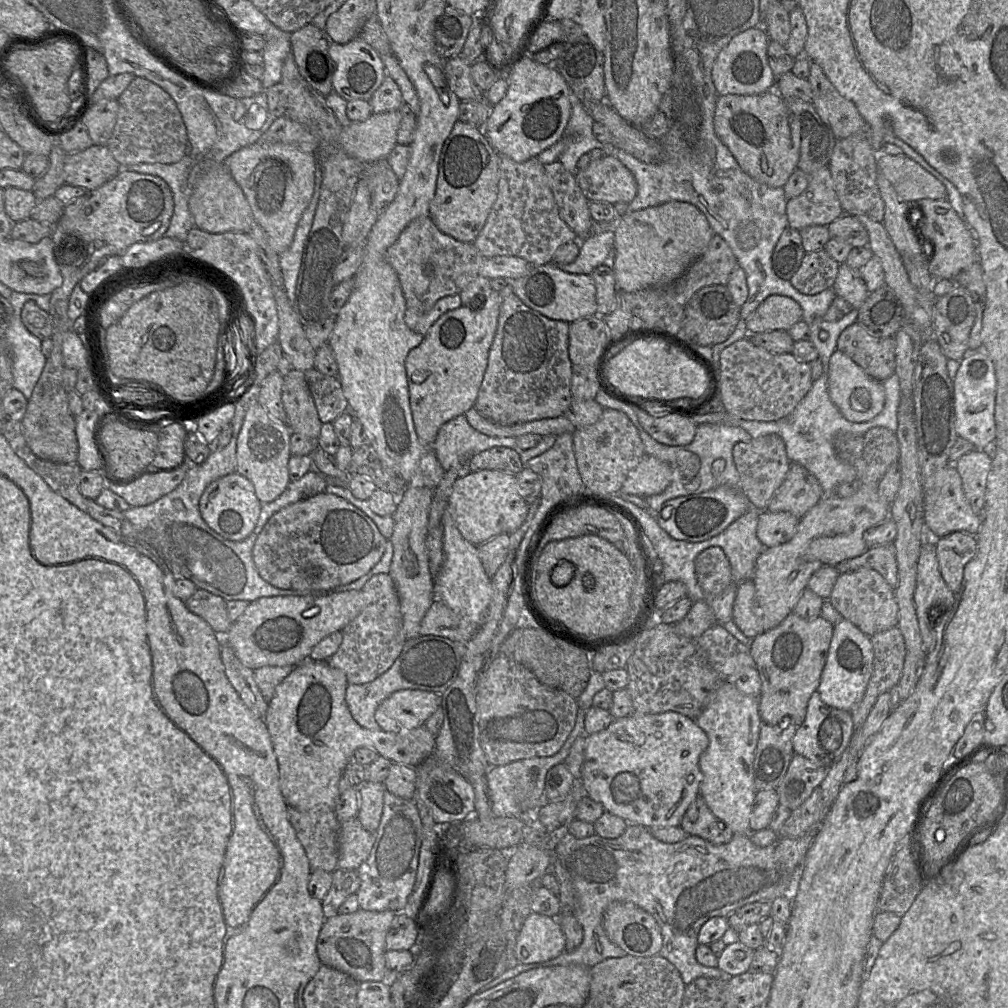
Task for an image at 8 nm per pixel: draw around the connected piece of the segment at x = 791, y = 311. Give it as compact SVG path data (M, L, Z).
M770 295L745 322L748 334L756 334L773 330L788 331L801 321L802 317L802 308L794 299L782 295Z

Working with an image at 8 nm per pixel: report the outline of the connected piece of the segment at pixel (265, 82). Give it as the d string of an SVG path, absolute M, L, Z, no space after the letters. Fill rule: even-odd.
M272 38L267 40L262 51L264 59L264 73L261 83L264 90L281 83L282 68L289 54L292 53L290 40Z

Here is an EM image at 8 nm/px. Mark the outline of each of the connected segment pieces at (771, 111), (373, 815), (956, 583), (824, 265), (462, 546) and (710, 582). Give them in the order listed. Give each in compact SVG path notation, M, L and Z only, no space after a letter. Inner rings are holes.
M775 90L757 95L719 96L714 113L714 129L741 169L761 184L783 188L797 168L799 148L792 143L789 112L785 99Z
M364 782L359 787L360 808L357 818L369 832L375 833L379 827L385 790L384 783L379 782Z
M955 532L933 540L941 575L948 588L957 593L962 585L965 566L977 554L976 537Z
M824 249L806 252L789 281L800 293L815 295L833 287L839 265Z
M445 509L441 518L444 561L434 577L434 599L441 600L451 610L470 622L484 624L492 598L492 582L482 566L478 547L463 538L450 512Z
M709 547L695 558L695 575L704 592L721 594L731 582L731 566L720 547Z

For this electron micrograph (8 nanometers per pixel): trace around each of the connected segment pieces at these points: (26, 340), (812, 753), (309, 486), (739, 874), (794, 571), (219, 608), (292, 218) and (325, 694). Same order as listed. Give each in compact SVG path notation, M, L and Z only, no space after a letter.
M13 291L11 298L8 299L13 307L13 316L11 323L4 334L7 351L11 359L12 374L13 374L13 388L20 391L24 397L29 400L33 389L43 371L47 358L41 351L41 340L31 334L22 322L22 310L26 302L33 301L42 310L50 313L51 294L38 295L27 294Z
M816 690L809 699L805 720L797 727L792 739L793 749L796 754L804 756L814 764L830 768L846 750L854 731L851 712L828 706Z
M312 469L299 480L290 481L278 498L262 504L260 516L256 524L258 528L252 537L253 542L256 541L259 533L272 515L290 504L325 492L326 486L325 476Z
M628 824L627 829L625 832L619 836L618 838L608 839L603 838L599 836L598 834L594 834L590 837L585 838L576 838L570 833L567 833L560 841L560 843L557 845L557 847L554 850L554 857L555 859L558 859L561 864L564 866L564 868L568 871L574 889L575 889L575 908L574 908L574 915L577 919L577 921L580 923L583 929L583 939L581 944L573 951L563 951L559 956L556 958L553 958L551 960L545 961L545 963L542 964L542 967L548 967L548 966L564 966L564 965L581 965L585 966L587 968L590 968L603 960L606 960L608 958L620 958L625 956L627 953L622 950L619 946L614 944L607 936L604 927L603 927L603 916L606 908L608 905L612 902L618 901L618 902L630 902L635 904L636 906L642 908L643 910L650 913L655 920L657 921L660 929L661 934L663 938L662 942L662 948L659 951L659 956L662 956L666 958L668 961L670 961L679 971L683 982L685 985L688 985L693 980L695 980L698 977L707 977L707 978L714 978L714 979L720 979L728 981L732 978L728 973L724 972L723 970L719 969L718 967L707 967L702 964L700 964L696 959L696 949L699 946L698 942L698 935L700 932L701 927L704 925L704 923L709 920L712 917L728 917L731 913L736 911L737 909L745 906L746 904L754 903L754 902L772 902L778 897L785 896L788 897L790 900L794 900L799 881L800 881L800 870L796 870L794 873L781 873L778 867L778 864L775 860L774 856L775 852L775 845L770 845L767 847L759 847L756 846L751 840L750 840L750 834L740 834L740 833L734 833L734 836L732 840L726 844L722 845L714 845L707 840L702 839L699 836L695 835L688 835L685 839L683 839L680 842L676 843L666 843L662 842L658 839L656 839L647 828L635 825L635 824Z
M860 483L858 491L848 498L838 495L825 495L800 518L796 533L790 541L778 546L765 548L757 558L752 578L757 604L763 610L763 631L775 628L793 612L814 572L824 566L836 567L843 561L864 554L868 550L863 539L864 532L888 519L889 515L890 505L880 497L878 483Z
M196 589L185 604L192 613L202 617L218 635L223 636L232 624L226 602L221 596L204 589Z
M254 143L224 160L232 177L243 190L255 221L268 236L271 248L279 255L291 245L303 212L314 192L317 156L285 143Z
M307 660L293 668L292 672L276 687L273 698L268 702L263 719L278 760L280 789L288 807L304 812L321 807L335 809L340 796L338 783L342 772L353 761L353 754L360 747L371 748L392 763L414 768L434 752L436 736L424 726L397 733L361 727L353 719L347 706L345 700L347 686L346 675L342 670L330 666L327 661Z

